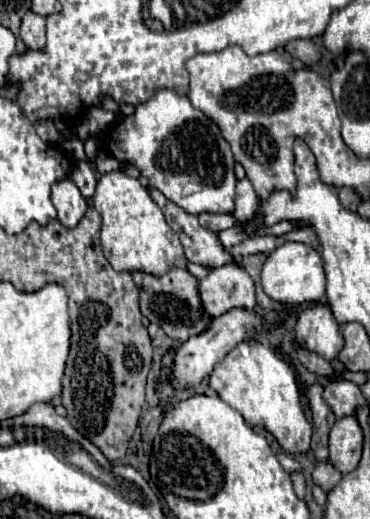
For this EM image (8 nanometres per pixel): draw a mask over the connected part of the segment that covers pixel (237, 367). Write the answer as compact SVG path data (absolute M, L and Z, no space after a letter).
M255 338L239 342L239 346L227 352L227 356L211 372L209 388L235 408L247 424L261 426L271 432L285 452L309 452L313 428L301 410L295 372L285 360L277 358L269 346L263 346Z

